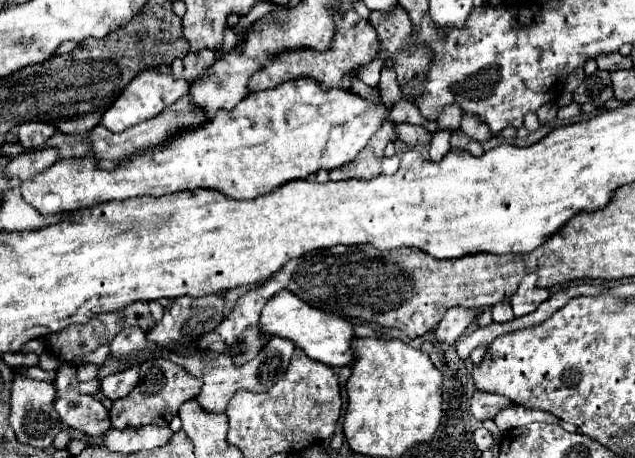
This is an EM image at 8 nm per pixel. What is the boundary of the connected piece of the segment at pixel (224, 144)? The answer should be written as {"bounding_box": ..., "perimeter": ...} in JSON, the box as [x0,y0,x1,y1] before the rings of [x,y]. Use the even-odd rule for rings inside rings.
{"bounding_box":[21,79,391,215],"perimeter":[[[293,79],[281,83],[281,87],[249,93],[233,111],[217,111],[217,115],[193,131],[181,131],[177,139],[169,143],[151,145],[143,153],[131,155],[121,161],[115,169],[103,169],[101,159],[91,151],[85,157],[59,159],[53,167],[37,173],[33,179],[21,183],[23,201],[35,207],[41,215],[57,215],[67,211],[77,211],[83,207],[93,207],[105,201],[121,201],[127,197],[151,195],[161,197],[177,193],[183,189],[215,189],[235,199],[253,199],[267,191],[277,189],[289,179],[309,177],[317,169],[335,169],[347,161],[353,161],[355,155],[365,147],[369,137],[389,119],[391,107],[387,107],[381,89],[377,89],[375,101],[369,101],[353,91],[345,89],[325,89],[315,79]]]}

